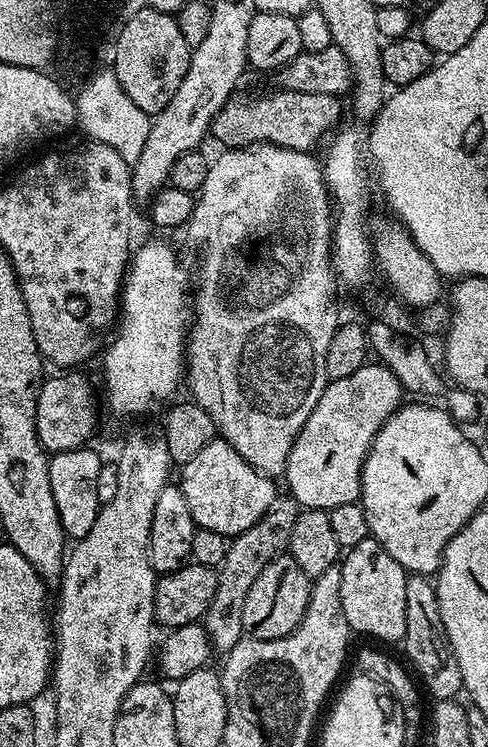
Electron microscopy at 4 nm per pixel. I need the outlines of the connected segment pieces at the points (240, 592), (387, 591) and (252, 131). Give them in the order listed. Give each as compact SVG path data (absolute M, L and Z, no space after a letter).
M291 498L277 499L272 509L266 513L250 530L231 537L226 558L218 569L218 586L214 590L214 598L206 610L203 626L213 649L220 654L227 654L230 649L245 635L242 626L242 606L246 602L246 594L250 586L254 586L254 578L262 574L262 570L275 556L283 553L290 542L290 534L294 530L294 522L300 517L301 509Z
M375 538L358 542L358 546L347 549L339 561L342 574L342 614L346 614L346 622L353 633L361 632L364 636L373 636L376 640L403 641L406 634L406 582L409 573L391 556Z
M279 90L257 100L247 100L241 94L218 110L210 129L211 139L224 144L225 149L246 148L250 144L276 144L280 148L293 148L299 152L315 149L315 144L340 120L340 103L330 94L306 94Z

